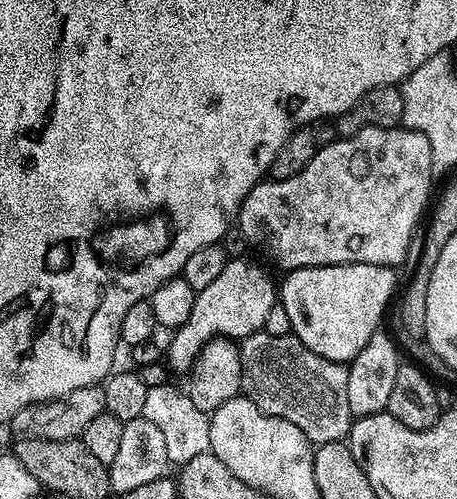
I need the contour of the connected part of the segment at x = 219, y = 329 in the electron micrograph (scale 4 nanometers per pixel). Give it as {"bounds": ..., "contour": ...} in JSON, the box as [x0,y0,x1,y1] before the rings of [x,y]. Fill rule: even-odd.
{"bounds":[166,260,278,374],"contour":[[[228,260],[226,267],[222,267],[222,275],[218,275],[210,287],[196,294],[190,319],[171,334],[168,349],[166,345],[166,365],[173,374],[187,374],[204,345],[216,338],[243,339],[263,330],[270,307],[278,304],[278,285],[268,278],[266,270],[248,260]]]}

